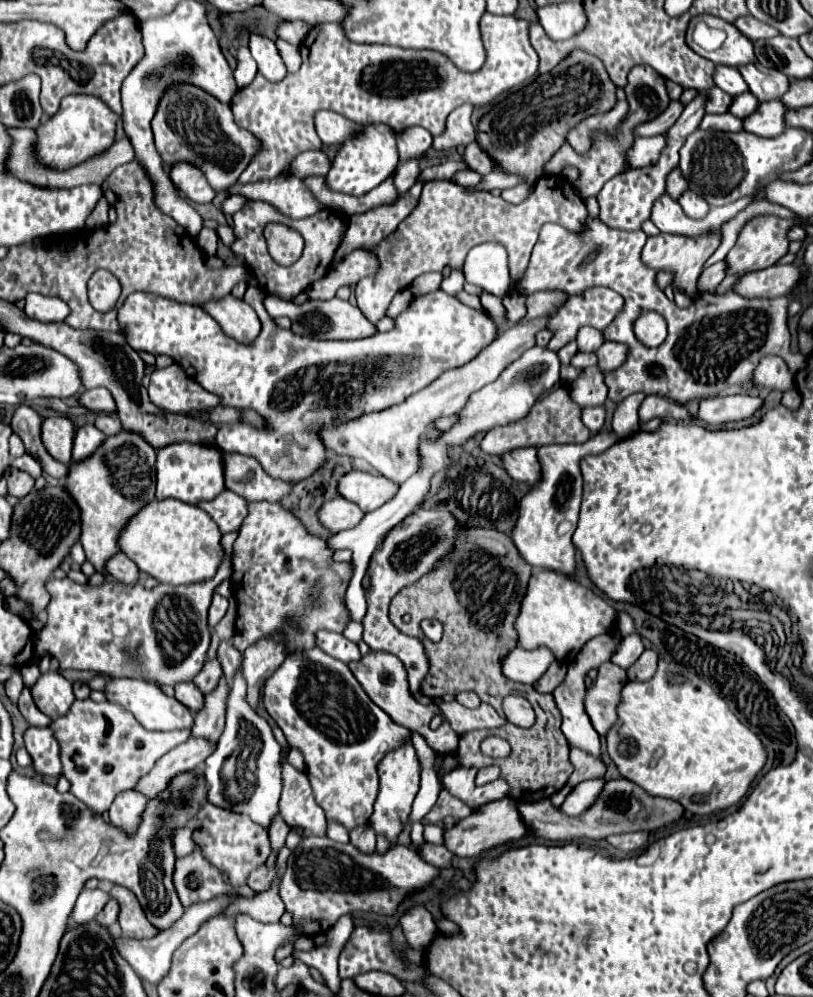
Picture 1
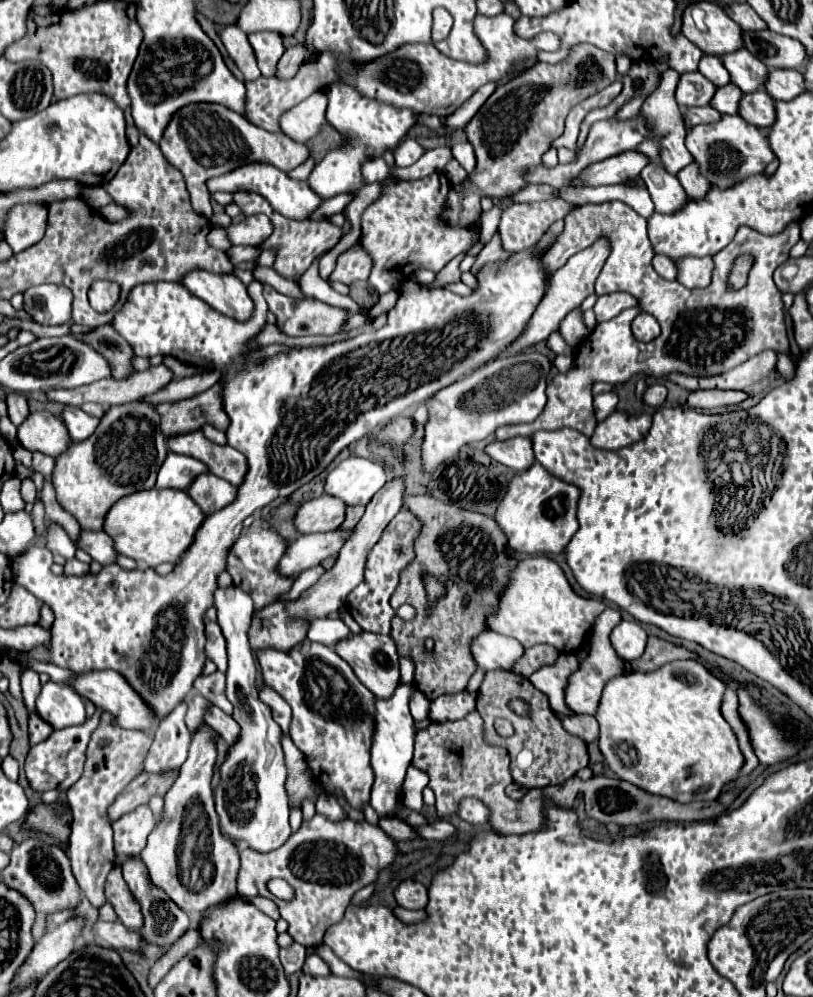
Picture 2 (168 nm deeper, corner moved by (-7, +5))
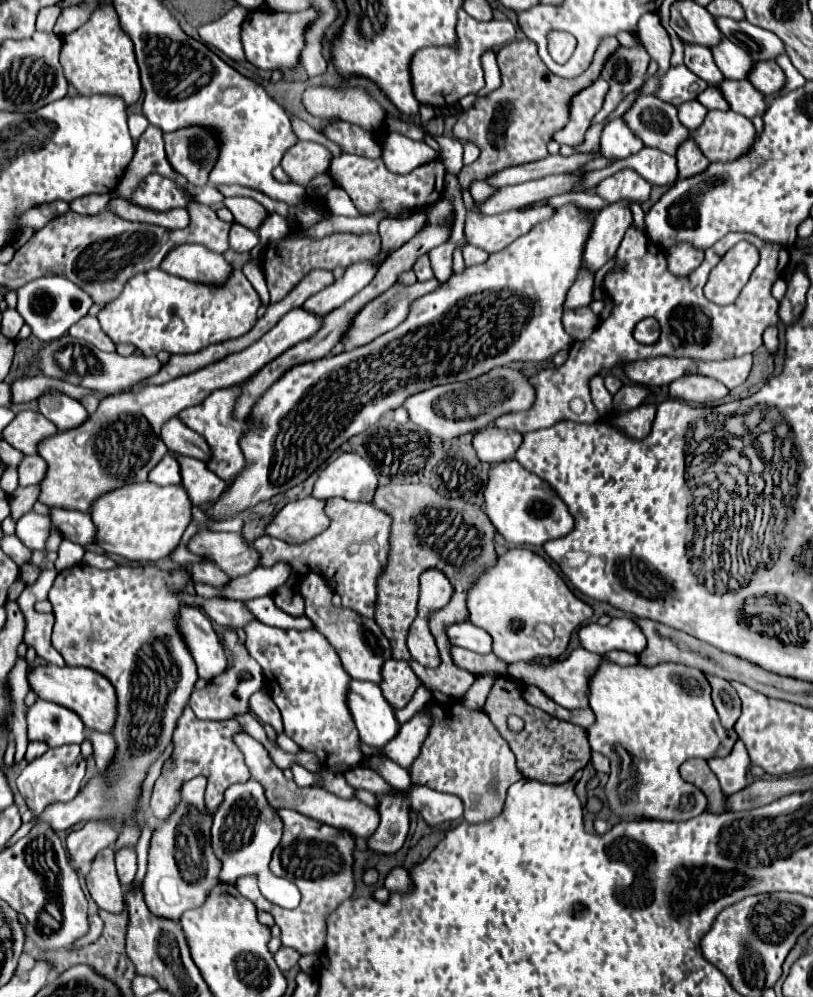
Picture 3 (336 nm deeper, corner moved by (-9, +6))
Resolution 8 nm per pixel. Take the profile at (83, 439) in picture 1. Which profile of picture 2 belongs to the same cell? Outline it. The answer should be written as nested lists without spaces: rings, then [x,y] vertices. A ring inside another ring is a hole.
[[[66,406],[62,410],[62,422],[68,428],[68,434],[72,440],[86,440],[98,426],[100,420],[94,420],[94,416],[88,416],[86,412],[82,412],[76,406]]]

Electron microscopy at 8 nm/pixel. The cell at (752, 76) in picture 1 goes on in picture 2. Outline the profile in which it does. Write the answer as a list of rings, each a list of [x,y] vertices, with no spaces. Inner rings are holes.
[[[738,48],[720,60],[730,72],[730,82],[736,84],[742,92],[760,90],[768,78],[768,68],[754,54],[746,52],[746,48]]]

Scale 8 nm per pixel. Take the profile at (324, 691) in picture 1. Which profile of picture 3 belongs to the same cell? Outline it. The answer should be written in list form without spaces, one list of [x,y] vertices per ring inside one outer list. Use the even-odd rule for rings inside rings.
[[[260,621],[248,623],[246,649],[260,663],[272,701],[278,705],[286,735],[304,751],[318,755],[320,765],[346,773],[364,761],[362,741],[356,731],[346,697],[352,677],[344,671],[340,657],[328,639],[312,631],[276,629]]]

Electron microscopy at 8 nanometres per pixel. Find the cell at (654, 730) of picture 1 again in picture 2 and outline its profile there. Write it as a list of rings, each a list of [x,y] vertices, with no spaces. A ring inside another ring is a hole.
[[[690,660],[668,662],[654,672],[628,672],[624,676],[616,676],[606,684],[596,712],[596,720],[600,724],[598,750],[604,756],[604,766],[620,780],[626,780],[650,794],[672,798],[674,802],[688,804],[694,800],[716,800],[722,786],[732,782],[736,774],[748,776],[758,766],[758,758],[750,746],[748,728],[738,714],[736,692],[732,688],[724,690],[726,684],[714,678],[704,666]]]

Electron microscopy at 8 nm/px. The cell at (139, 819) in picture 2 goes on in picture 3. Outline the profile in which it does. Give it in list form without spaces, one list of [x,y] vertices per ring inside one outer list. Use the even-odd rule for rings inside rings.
[[[134,847],[116,849],[116,869],[118,869],[120,883],[128,887],[136,875],[136,849]]]

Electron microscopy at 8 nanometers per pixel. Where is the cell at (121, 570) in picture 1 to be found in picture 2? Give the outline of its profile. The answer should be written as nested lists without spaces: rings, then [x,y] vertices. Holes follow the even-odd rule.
[[[80,530],[80,536],[76,540],[76,546],[82,548],[92,556],[92,560],[98,560],[102,566],[112,564],[116,558],[116,550],[112,546],[112,538],[106,536],[106,532],[90,532],[90,530]]]

